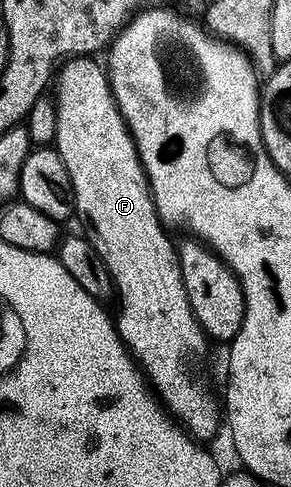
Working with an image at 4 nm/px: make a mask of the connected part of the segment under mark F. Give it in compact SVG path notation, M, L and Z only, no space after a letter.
M73 57L59 68L58 74L54 79L54 87L56 83L56 95L54 94L54 106L56 109L56 138L54 146L56 152L62 157L62 161L66 165L66 173L70 173L70 181L74 189L74 197L76 198L76 211L84 214L84 227L86 238L92 247L98 253L98 257L106 265L109 275L112 276L112 286L114 288L115 298L120 298L120 312L115 312L114 322L116 324L116 332L120 334L120 339L128 349L128 354L136 360L141 371L144 372L145 380L150 384L151 390L158 396L159 402L165 411L176 420L179 426L183 427L193 439L197 441L208 441L216 430L222 427L222 407L212 396L212 391L192 372L192 366L203 357L208 351L210 340L205 335L204 330L200 327L200 322L194 317L192 306L188 300L186 293L186 285L182 281L182 273L180 272L180 256L178 247L175 242L168 240L169 232L166 230L165 224L160 222L160 214L156 212L156 206L152 200L152 191L148 188L148 178L144 172L142 161L136 152L136 143L132 140L132 134L128 132L128 126L124 124L124 118L120 116L120 111L116 108L116 99L112 95L112 87L108 84L108 72L103 66L100 67L95 63L92 57Z

